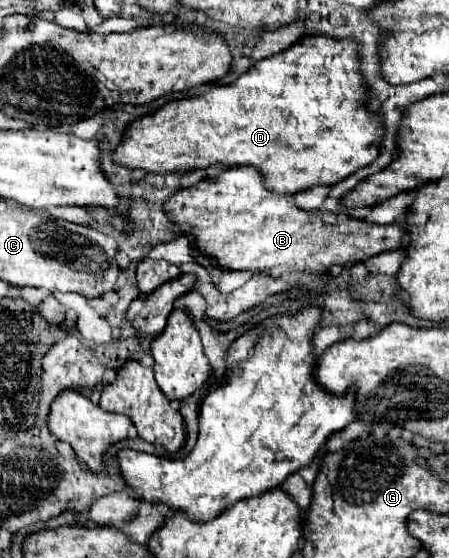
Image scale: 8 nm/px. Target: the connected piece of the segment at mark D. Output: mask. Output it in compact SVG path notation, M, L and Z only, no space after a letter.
M303 36L287 50L259 60L235 82L213 86L203 96L173 100L157 112L133 120L123 140L113 150L113 162L125 168L139 168L151 174L179 170L205 170L215 164L253 166L265 176L265 188L281 194L297 194L313 186L331 186L349 174L371 164L379 154L383 126L367 106L367 86L359 74L357 44L337 42L329 36Z

